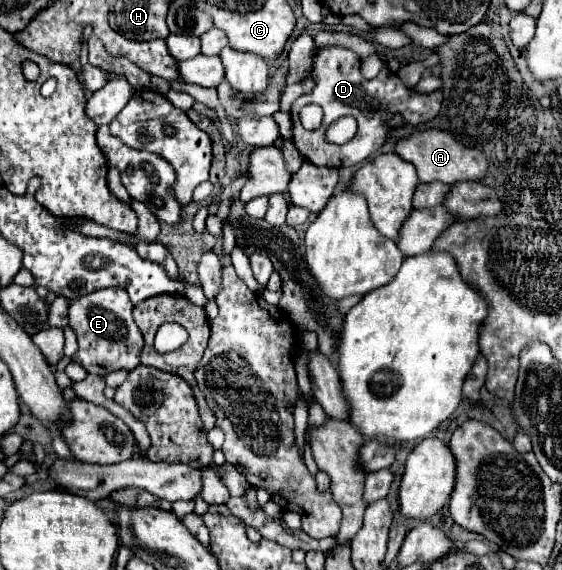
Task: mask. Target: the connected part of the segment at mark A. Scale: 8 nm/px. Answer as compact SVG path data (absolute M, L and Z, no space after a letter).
M425 130L425 132L415 132L413 136L397 142L395 152L411 162L417 168L419 180L421 182L445 182L449 186L457 184L457 182L465 182L465 180L483 180L485 178L485 170L489 166L489 160L485 158L485 152L479 148L471 148L465 146L461 142L457 142L451 134L441 132L441 130Z

